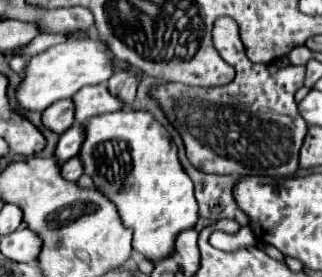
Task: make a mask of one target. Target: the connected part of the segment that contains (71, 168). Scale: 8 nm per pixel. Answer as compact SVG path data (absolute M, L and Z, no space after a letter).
M75 156L61 166L61 172L63 172L63 178L67 180L79 180L79 176L83 174L83 162L79 160L79 156Z

